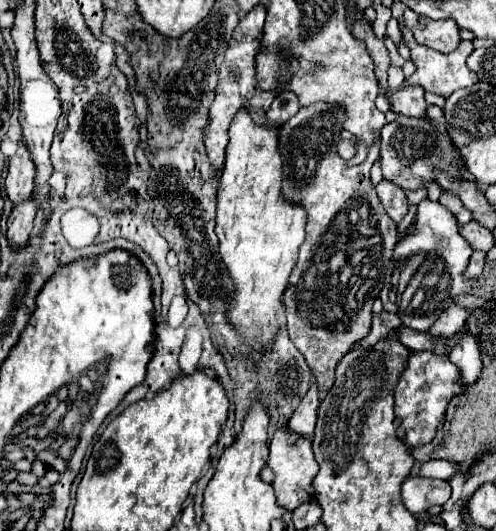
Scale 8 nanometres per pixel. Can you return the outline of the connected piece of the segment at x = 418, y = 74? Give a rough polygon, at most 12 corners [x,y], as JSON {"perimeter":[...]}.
{"perimeter":[[405,25],[403,41],[417,71],[401,87],[419,85],[449,97],[477,83],[465,65],[473,41],[451,53],[419,45]]}

